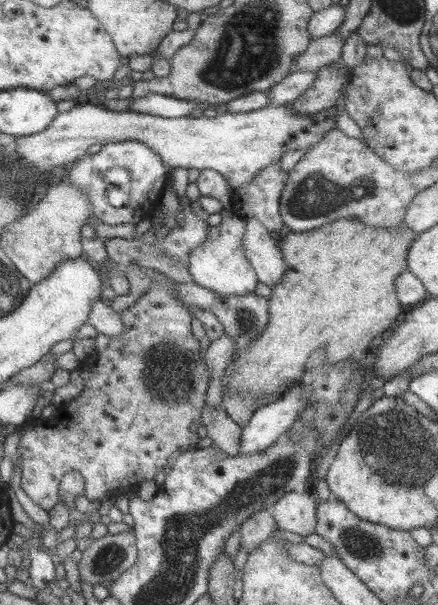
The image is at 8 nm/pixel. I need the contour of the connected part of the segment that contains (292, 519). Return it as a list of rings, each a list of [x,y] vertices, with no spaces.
[[[309,490],[304,493],[285,492],[273,504],[272,517],[281,530],[304,537],[315,530],[317,498]]]

